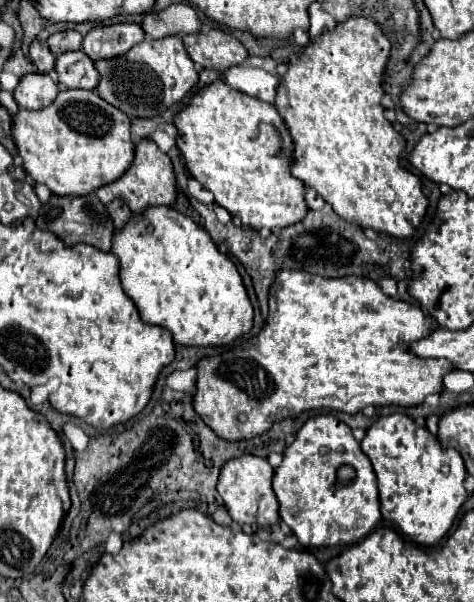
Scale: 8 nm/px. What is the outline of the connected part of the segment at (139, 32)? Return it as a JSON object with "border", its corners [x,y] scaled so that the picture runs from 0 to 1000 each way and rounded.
{"border":[[[259,37],[259,40],[234,40],[234,43],[205,43],[205,47],[192,47],[175,63],[175,83],[192,100],[238,96],[268,86],[302,63],[306,56],[293,40]]]}

